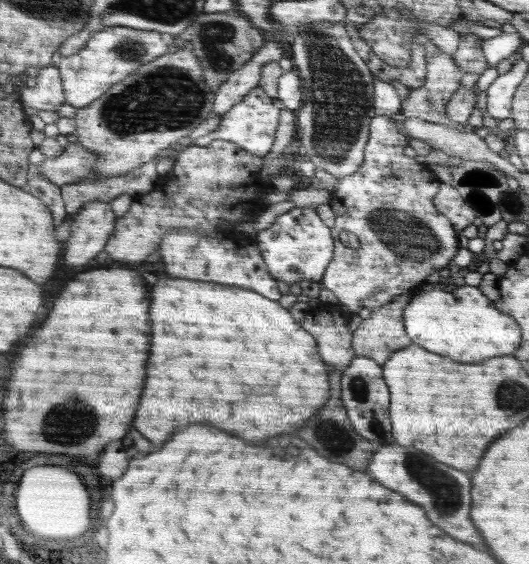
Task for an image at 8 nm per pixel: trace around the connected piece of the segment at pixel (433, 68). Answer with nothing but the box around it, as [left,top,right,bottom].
[399,50,465,130]

